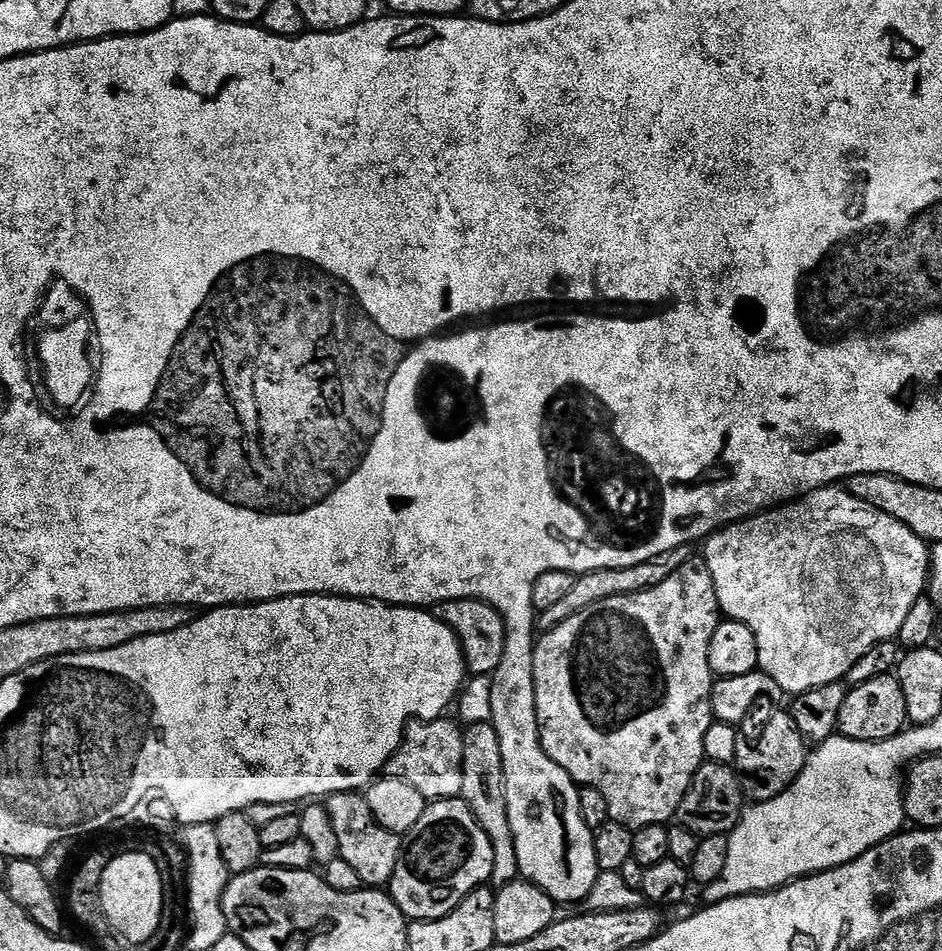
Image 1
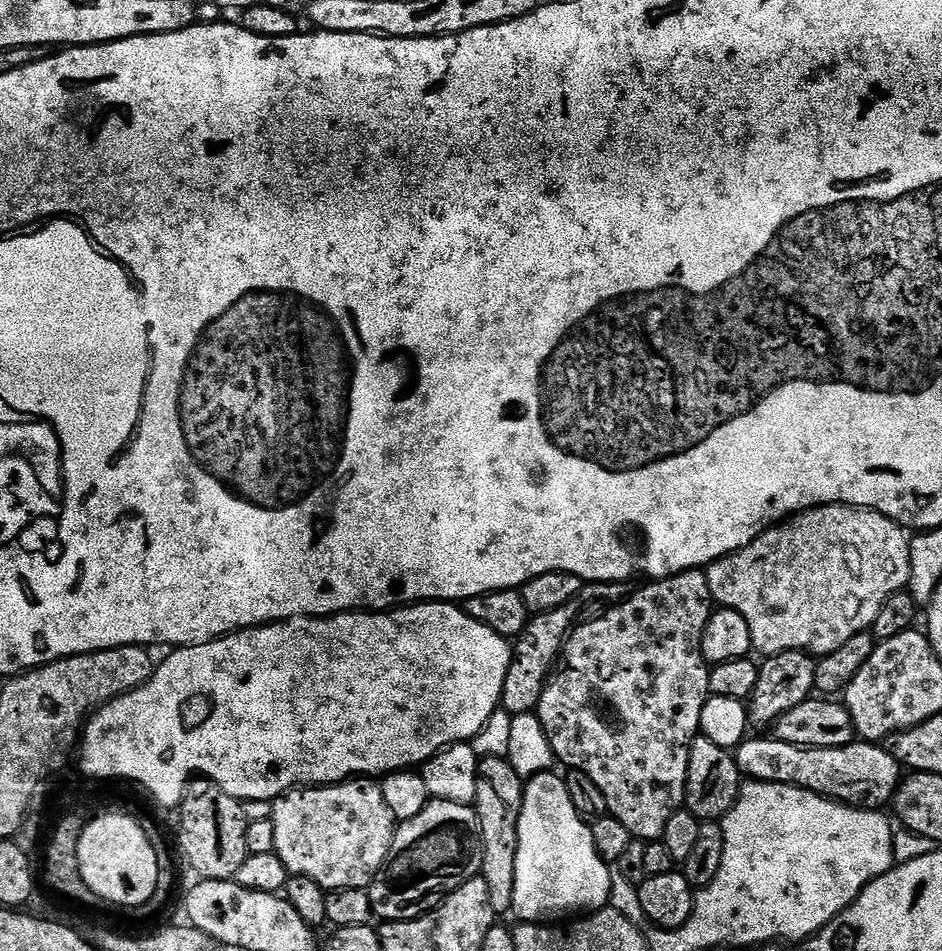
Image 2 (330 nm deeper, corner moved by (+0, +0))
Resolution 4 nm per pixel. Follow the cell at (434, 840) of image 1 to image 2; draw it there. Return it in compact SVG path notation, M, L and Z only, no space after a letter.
M429 799L427 806L413 820L403 821L397 827L396 837L390 846L390 854L386 854L386 862L378 870L378 874L367 889L372 903L373 917L387 922L390 920L415 920L417 916L424 915L425 906L439 901L448 893L458 890L458 886L462 886L467 880L473 880L475 876L481 875L483 853L480 819L476 816L475 807L458 802Z

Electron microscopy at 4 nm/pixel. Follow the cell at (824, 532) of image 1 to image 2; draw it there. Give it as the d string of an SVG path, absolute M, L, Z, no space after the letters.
M821 504L819 508L807 508L805 512L797 512L795 516L769 528L744 548L707 565L710 594L719 607L738 610L738 614L746 618L746 626L750 626L753 649L757 653L760 651L761 657L767 658L786 650L802 650L811 652L813 656L819 658L838 650L838 646L842 646L845 642L850 642L854 634L869 631L874 618L878 618L878 610L882 610L886 598L907 589L910 578L909 539L909 533L901 525L895 524L893 520L882 514L871 512L868 508L851 508L849 504Z

